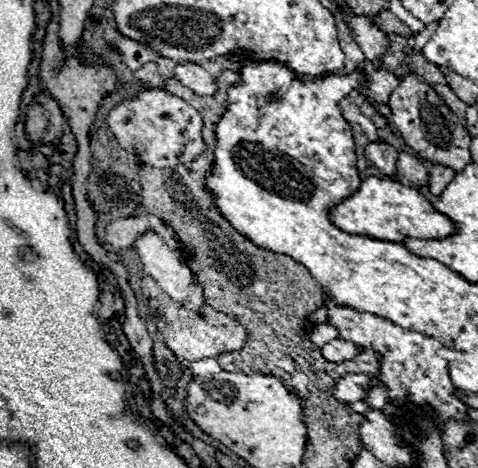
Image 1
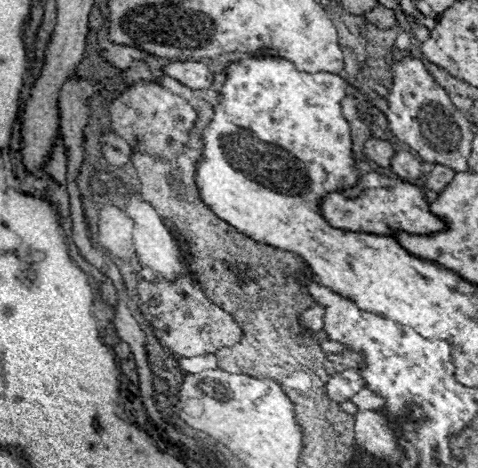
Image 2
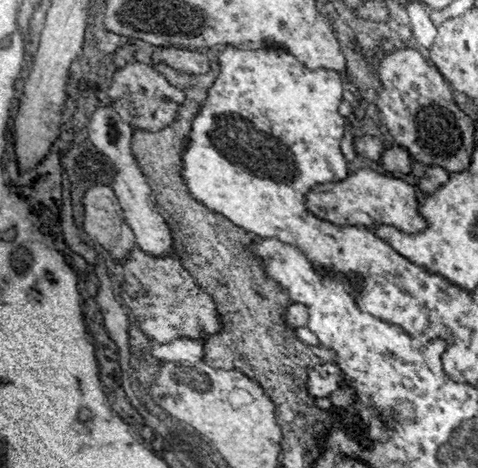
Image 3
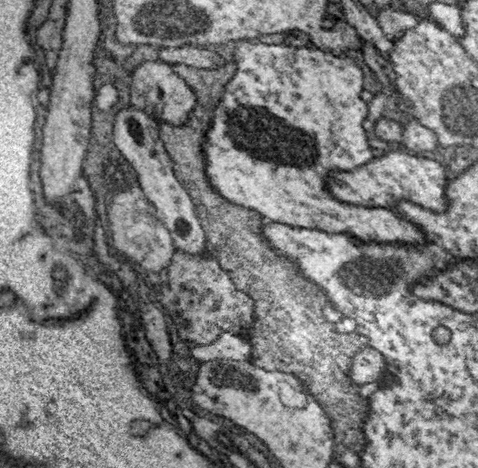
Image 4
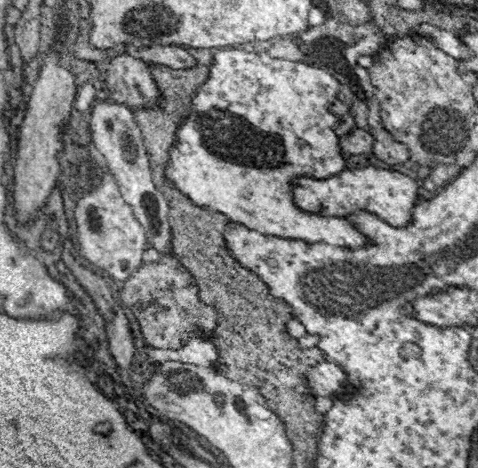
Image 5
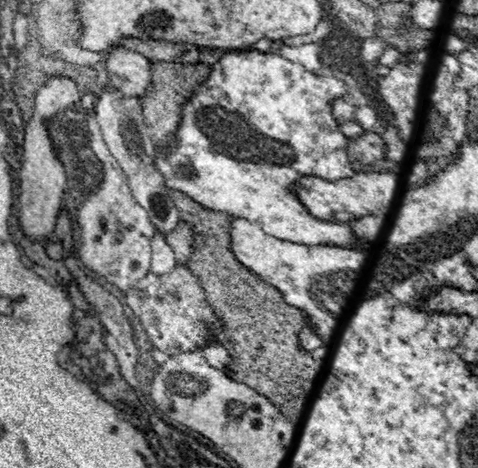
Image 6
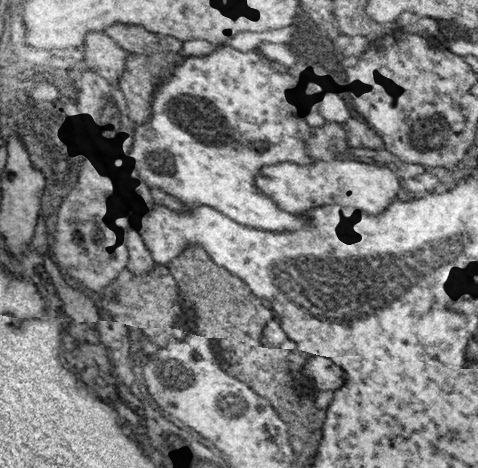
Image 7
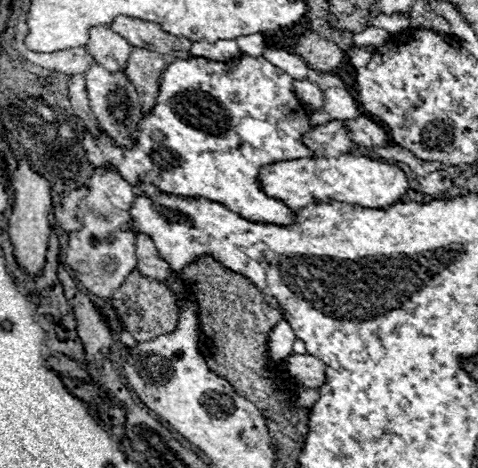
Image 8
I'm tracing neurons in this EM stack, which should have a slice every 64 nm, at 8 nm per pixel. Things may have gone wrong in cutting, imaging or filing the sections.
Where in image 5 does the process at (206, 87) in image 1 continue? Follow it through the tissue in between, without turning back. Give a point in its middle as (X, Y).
(173, 56)

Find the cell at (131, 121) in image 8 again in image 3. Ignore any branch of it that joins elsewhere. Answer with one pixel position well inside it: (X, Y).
(107, 132)

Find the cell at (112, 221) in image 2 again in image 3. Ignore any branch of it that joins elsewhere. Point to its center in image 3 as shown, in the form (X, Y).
(103, 220)

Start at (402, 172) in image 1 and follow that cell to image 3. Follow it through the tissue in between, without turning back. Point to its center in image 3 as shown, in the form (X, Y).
(394, 159)

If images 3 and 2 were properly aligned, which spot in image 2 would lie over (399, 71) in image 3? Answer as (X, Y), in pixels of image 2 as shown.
(400, 71)

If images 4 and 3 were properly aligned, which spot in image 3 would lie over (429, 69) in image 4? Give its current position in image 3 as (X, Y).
(408, 87)

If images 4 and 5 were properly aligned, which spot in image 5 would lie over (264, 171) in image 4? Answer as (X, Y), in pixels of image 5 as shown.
(239, 180)

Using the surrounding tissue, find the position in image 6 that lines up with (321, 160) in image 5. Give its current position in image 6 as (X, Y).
(336, 166)

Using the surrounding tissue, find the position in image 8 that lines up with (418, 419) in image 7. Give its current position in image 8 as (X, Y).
(406, 418)

